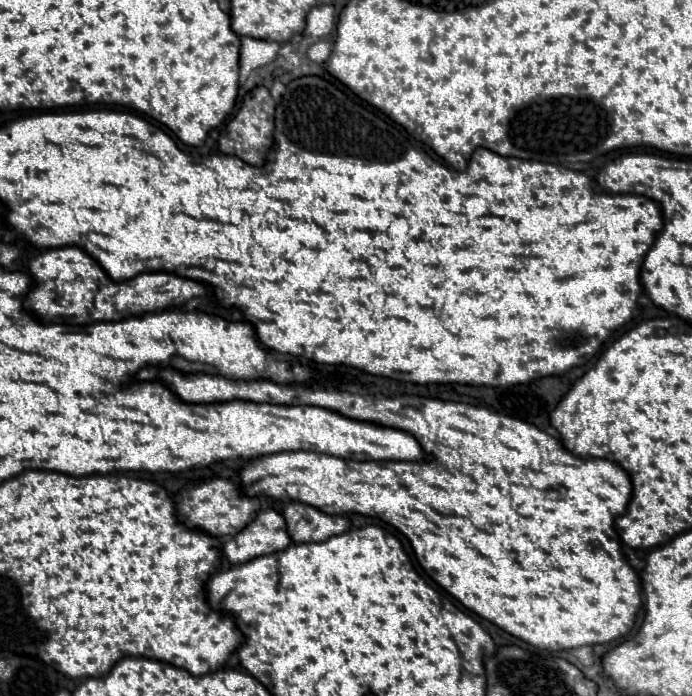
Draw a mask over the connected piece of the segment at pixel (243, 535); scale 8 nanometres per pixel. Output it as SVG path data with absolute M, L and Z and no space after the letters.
M258 511L256 517L232 539L224 541L222 555L230 563L246 563L254 557L276 553L290 545L290 535L286 531L284 517L274 511Z

